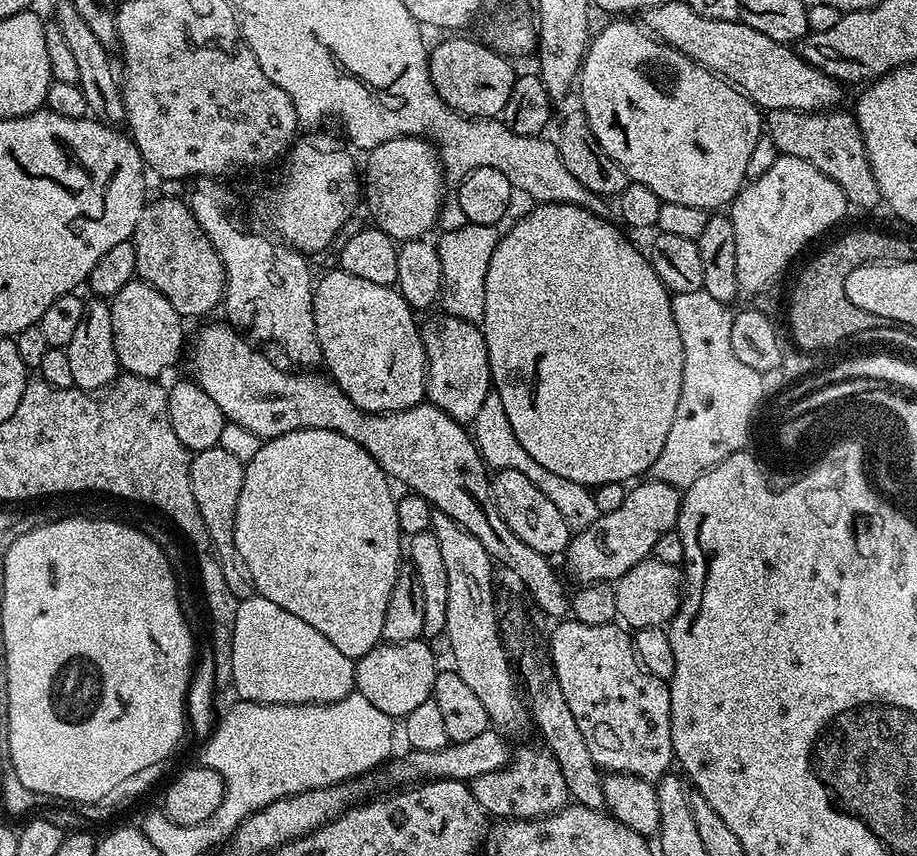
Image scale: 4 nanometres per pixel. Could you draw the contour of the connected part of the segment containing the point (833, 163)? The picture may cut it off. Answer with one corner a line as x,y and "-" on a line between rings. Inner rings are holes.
774,110
766,116
766,135
778,146
781,156
793,156
810,162
810,166
818,166
822,174
826,174
848,195
853,205
861,204
864,208
872,208
881,203
878,182
874,178
874,170
868,161
864,139
856,117
851,111
817,110
815,112
799,112
798,110

